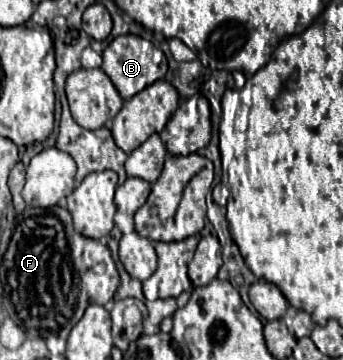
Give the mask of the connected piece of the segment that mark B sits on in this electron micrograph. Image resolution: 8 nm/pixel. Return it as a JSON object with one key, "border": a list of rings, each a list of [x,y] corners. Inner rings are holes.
{"border":[[[125,34],[125,36],[113,38],[111,44],[103,50],[103,66],[101,68],[111,78],[117,92],[121,94],[121,98],[135,96],[137,92],[141,92],[151,82],[164,78],[168,72],[168,62],[162,50],[151,43],[141,44],[145,41],[148,40],[133,36],[133,34]]]}

